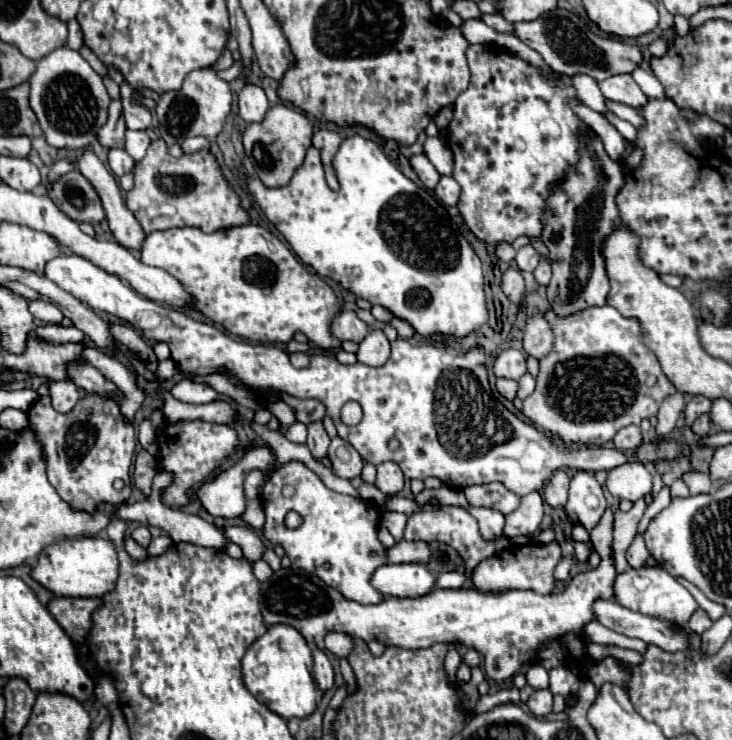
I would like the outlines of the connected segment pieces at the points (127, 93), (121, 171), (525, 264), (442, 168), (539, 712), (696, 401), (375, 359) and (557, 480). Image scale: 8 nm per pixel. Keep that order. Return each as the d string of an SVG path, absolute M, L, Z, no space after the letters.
M125 81L121 85L121 97L123 97L123 115L125 115L127 127L129 129L149 129L151 127L151 113L149 113L149 109L145 109L139 103L133 103L131 95L133 95L133 89Z
M109 149L109 167L113 171L113 175L123 177L127 171L131 171L135 165L135 161L131 159L131 155L127 155L125 149Z
M525 245L525 247L521 247L517 251L515 261L517 261L517 265L519 265L521 271L533 271L537 267L537 263L539 263L539 253L535 251L535 247Z
M427 137L427 141L425 141L425 155L429 157L429 161L435 165L435 169L441 175L451 177L453 155L451 155L451 149L447 147L447 143L443 143L439 137Z
M539 689L535 691L529 701L527 701L527 707L531 709L533 715L537 717L547 717L551 713L551 707L553 707L553 693L549 689Z
M695 395L695 397L691 397L691 399L689 399L689 403L687 403L687 407L685 407L687 425L691 425L699 415L709 413L711 405L713 405L713 401L711 401L709 397L705 397L705 395Z
M381 329L371 331L361 343L359 343L359 351L357 351L357 361L371 365L371 367L379 367L389 359L389 351L391 345L385 337L385 333Z
M555 471L549 483L545 485L545 501L559 509L567 503L567 491L569 491L569 475L565 471Z

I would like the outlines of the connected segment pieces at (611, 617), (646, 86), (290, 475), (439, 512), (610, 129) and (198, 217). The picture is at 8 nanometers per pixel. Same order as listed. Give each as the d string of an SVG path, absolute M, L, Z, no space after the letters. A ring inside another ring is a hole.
M599 599L593 605L593 611L599 623L627 637L643 639L645 643L657 645L665 651L679 651L687 647L687 637L675 631L667 621L625 609L613 599L607 599L607 601Z
M635 67L635 71L631 73L631 77L635 79L635 83L643 89L643 93L647 97L657 97L657 99L663 99L665 97L665 91L663 91L661 83L657 81L657 77L649 69Z
M301 461L281 463L273 469L273 473L269 473L265 489L261 493L261 505L267 515L263 535L271 543L285 549L293 567L311 571L311 575L323 579L345 599L363 605L381 603L385 599L371 585L373 571L387 563L385 547L377 539L381 521L379 509L363 499L327 489L321 477ZM287 511L297 511L303 517L303 525L297 529L287 529L283 525ZM325 563L329 563L331 567L325 569Z
M425 503L421 511L409 515L407 519L407 527L405 527L405 539L407 541L427 541L427 543L445 543L451 545L453 549L457 549L457 553L465 559L465 569L473 571L479 561L500 553L503 549L510 547L510 541L507 537L502 536L496 539L494 543L487 543L477 527L477 519L465 509L465 507L447 507L447 505L439 505L439 507L431 507L431 503Z
M571 103L571 107L575 107L575 113L579 115L579 119L583 119L583 123L587 123L601 139L605 145L605 151L609 153L611 159L619 159L619 155L625 151L625 137L597 111L589 109L585 103Z
M155 139L149 145L147 155L137 163L135 185L127 193L127 207L135 213L147 235L151 231L185 225L211 233L217 229L251 223L247 213L241 209L237 193L229 187L215 163L215 157L207 149L193 155L171 157L163 139Z

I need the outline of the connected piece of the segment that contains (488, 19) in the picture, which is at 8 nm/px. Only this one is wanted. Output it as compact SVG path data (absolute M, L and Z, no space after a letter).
M485 15L483 21L485 21L489 27L493 27L495 31L499 31L499 33L515 33L513 23L507 21L507 19L503 19L501 15Z

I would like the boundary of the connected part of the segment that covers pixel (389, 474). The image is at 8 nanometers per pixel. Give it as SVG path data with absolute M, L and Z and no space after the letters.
M395 461L381 463L377 467L377 481L375 485L387 493L387 495L397 495L403 489L403 471Z

